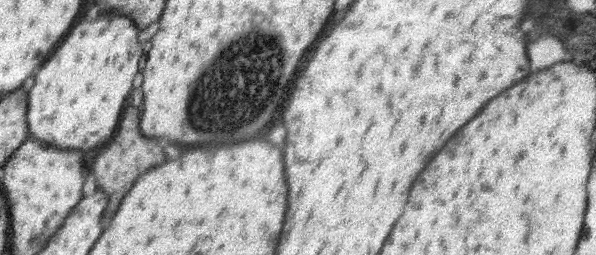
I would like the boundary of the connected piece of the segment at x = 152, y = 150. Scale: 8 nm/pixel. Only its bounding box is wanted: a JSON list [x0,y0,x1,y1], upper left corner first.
[89,106,164,230]

